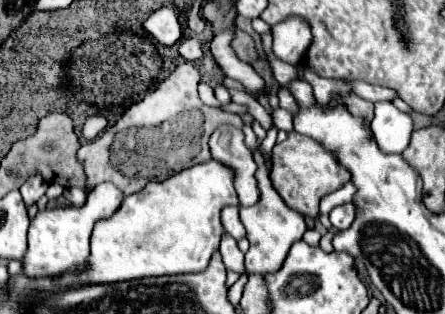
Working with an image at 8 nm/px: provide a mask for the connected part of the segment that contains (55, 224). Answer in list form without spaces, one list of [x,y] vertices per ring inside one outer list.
[[[102,183],[90,191],[88,201],[82,207],[56,207],[40,211],[28,229],[28,251],[22,259],[24,275],[30,279],[60,277],[66,273],[86,271],[90,259],[90,235],[98,219],[108,219],[122,203],[122,193],[112,183]]]

